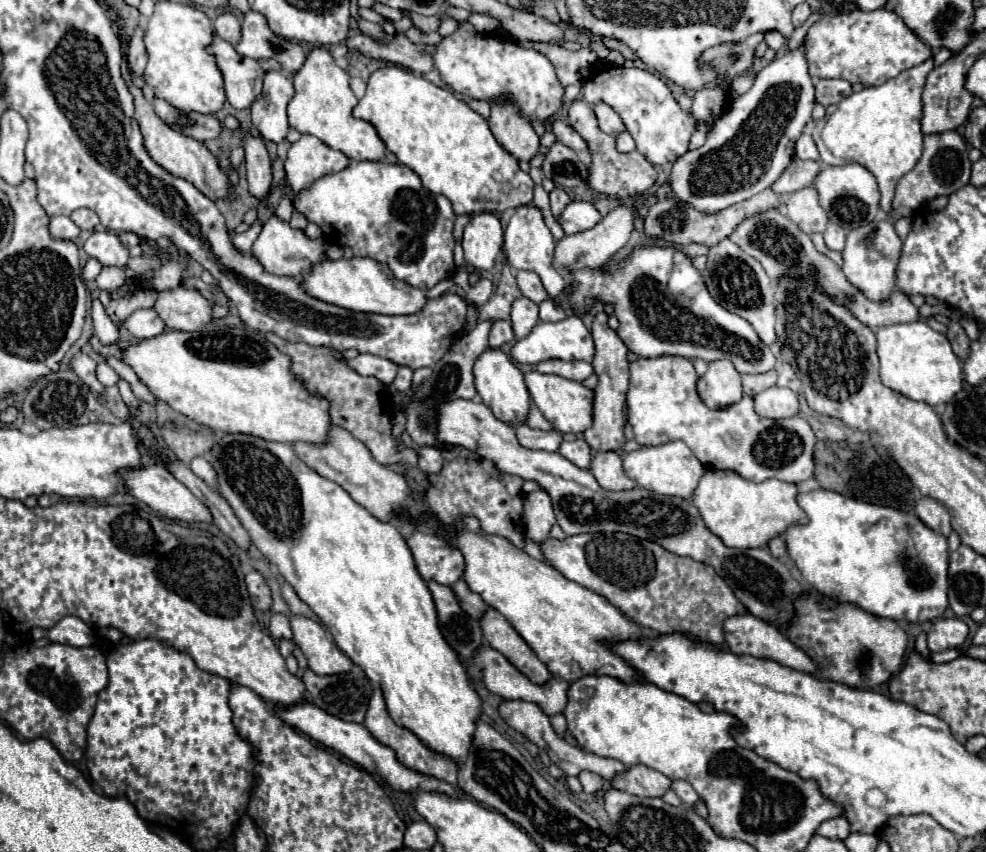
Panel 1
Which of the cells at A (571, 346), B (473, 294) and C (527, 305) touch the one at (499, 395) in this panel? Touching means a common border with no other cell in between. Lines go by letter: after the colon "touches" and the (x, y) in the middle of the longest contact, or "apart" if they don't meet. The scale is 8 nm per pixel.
A: touches (513, 360)
B: apart
C: apart

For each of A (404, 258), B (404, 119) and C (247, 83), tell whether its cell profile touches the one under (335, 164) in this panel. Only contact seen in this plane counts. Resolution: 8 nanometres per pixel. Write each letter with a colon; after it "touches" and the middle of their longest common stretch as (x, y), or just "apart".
A: touches (321, 177)
B: apart
C: apart

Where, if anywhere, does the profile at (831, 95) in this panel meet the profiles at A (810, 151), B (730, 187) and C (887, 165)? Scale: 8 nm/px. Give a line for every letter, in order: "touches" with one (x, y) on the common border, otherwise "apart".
A: apart
B: touches (814, 91)
C: touches (840, 101)

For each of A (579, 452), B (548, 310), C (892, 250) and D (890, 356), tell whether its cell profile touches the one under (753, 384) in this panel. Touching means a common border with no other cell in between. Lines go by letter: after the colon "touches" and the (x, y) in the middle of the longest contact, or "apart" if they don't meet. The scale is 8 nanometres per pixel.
A: apart
B: apart
C: apart
D: apart

